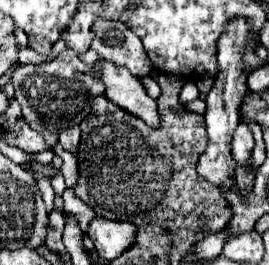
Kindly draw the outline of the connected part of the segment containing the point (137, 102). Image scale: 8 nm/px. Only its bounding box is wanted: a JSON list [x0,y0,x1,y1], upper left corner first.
[97,62,161,128]

